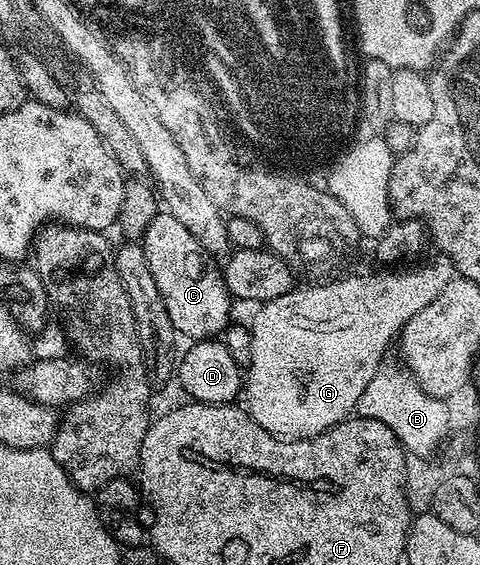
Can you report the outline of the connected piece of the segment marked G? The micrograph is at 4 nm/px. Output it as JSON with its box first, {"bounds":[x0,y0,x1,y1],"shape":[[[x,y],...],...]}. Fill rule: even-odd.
{"bounds":[245,258,456,440],"shape":[[[439,258],[440,260],[422,266],[414,266],[412,268],[404,268],[402,270],[394,270],[398,268],[388,268],[386,272],[376,272],[374,274],[366,274],[364,276],[350,276],[342,280],[328,282],[326,284],[318,284],[310,288],[295,288],[284,296],[273,298],[272,301],[263,303],[260,312],[253,318],[249,327],[250,333],[250,357],[248,363],[252,365],[252,376],[250,376],[250,402],[245,406],[254,420],[262,428],[275,437],[285,437],[293,440],[296,438],[312,439],[316,435],[322,434],[329,427],[342,422],[343,419],[349,417],[351,412],[357,407],[360,396],[363,395],[364,389],[372,380],[372,376],[383,365],[383,356],[391,344],[392,340],[397,339],[401,330],[408,320],[420,312],[420,309],[427,307],[447,287],[452,278],[455,277],[456,271],[449,259]]]}

